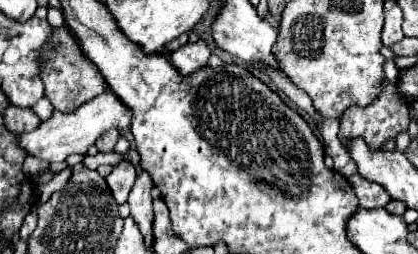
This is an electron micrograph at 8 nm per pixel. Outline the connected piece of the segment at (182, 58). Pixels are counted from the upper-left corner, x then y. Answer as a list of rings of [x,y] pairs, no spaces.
[[[197,40],[197,42],[187,42],[179,50],[175,50],[169,56],[169,60],[181,74],[191,74],[201,66],[205,66],[209,56],[211,56],[209,44],[205,40]]]

